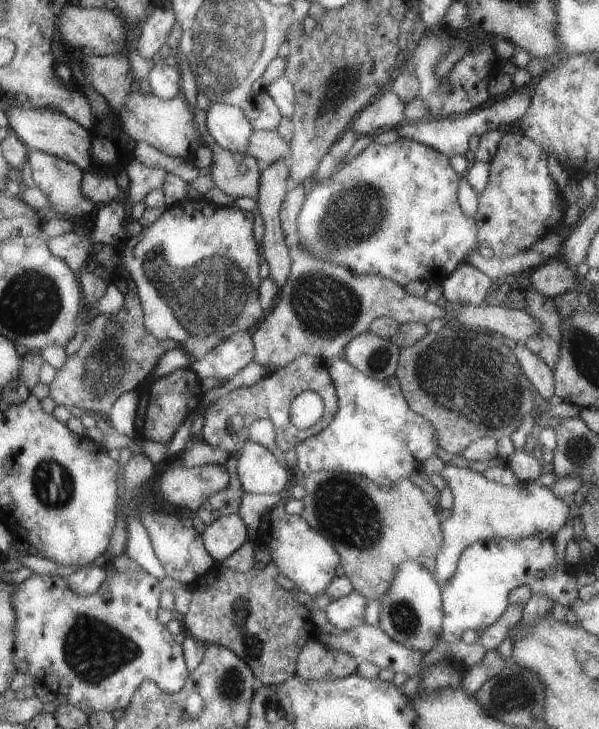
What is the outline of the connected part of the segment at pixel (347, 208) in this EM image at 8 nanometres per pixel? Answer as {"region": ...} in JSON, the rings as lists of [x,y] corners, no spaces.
{"region":[[[398,137],[397,140],[387,145],[370,143],[363,148],[350,162],[345,163],[341,170],[334,172],[329,178],[317,183],[313,188],[308,188],[296,216],[296,229],[292,235],[284,237],[288,247],[295,243],[301,243],[312,255],[316,257],[327,257],[333,264],[343,265],[346,269],[351,269],[362,275],[363,273],[375,273],[387,280],[392,280],[398,285],[404,286],[409,280],[422,280],[427,283],[440,282],[450,273],[459,263],[465,263],[465,256],[474,248],[482,251],[476,244],[476,228],[474,218],[464,216],[457,205],[455,191],[461,175],[455,174],[449,165],[448,157],[424,144],[415,142],[411,139]]]}

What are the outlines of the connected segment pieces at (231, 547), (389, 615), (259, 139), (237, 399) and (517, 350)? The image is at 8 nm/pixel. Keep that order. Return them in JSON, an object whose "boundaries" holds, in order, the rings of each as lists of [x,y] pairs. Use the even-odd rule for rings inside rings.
{"boundaries":[[[[237,513],[216,518],[205,525],[200,535],[205,550],[216,564],[248,540],[243,521]]],[[[402,560],[395,569],[390,587],[381,596],[381,612],[376,624],[391,640],[408,649],[425,653],[431,651],[440,635],[442,600],[437,581],[426,568],[410,560]]],[[[273,129],[252,130],[243,153],[253,157],[257,161],[259,170],[262,171],[274,160],[286,159],[287,152],[289,152],[289,143],[277,134],[276,129]]],[[[299,355],[290,363],[267,372],[263,378],[248,387],[237,387],[217,400],[214,400],[203,410],[203,421],[199,437],[208,445],[219,447],[231,456],[240,450],[241,445],[247,441],[248,426],[259,418],[267,418],[273,426],[274,444],[281,452],[287,452],[297,446],[302,440],[323,430],[335,414],[336,394],[329,373],[326,370],[324,359],[309,355]],[[303,391],[313,391],[322,395],[324,410],[317,422],[306,429],[295,428],[289,422],[289,405],[291,401]]],[[[518,342],[512,346],[519,368],[532,384],[536,394],[549,397],[554,394],[552,370],[525,343]]]]}

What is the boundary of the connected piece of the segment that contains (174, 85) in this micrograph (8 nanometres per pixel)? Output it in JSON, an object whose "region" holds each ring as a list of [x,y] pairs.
{"region":[[[155,59],[153,67],[148,71],[147,82],[151,89],[151,94],[161,100],[169,100],[175,95],[181,94],[180,71]]]}

